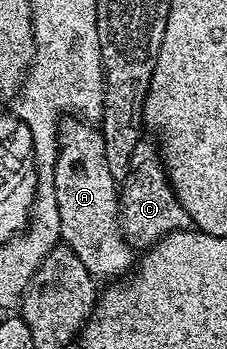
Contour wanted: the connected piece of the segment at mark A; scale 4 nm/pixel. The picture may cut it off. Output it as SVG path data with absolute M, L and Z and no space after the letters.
M61 121L60 132L56 136L54 192L58 200L63 245L75 252L78 260L82 260L97 280L116 280L127 275L134 266L134 250L120 233L118 179L110 176L104 138L91 121Z

